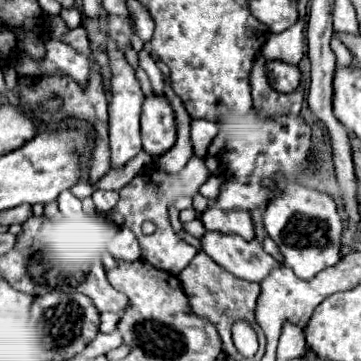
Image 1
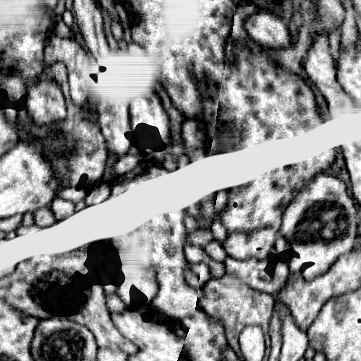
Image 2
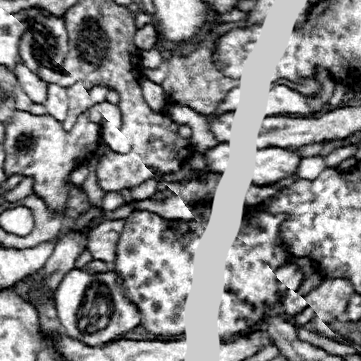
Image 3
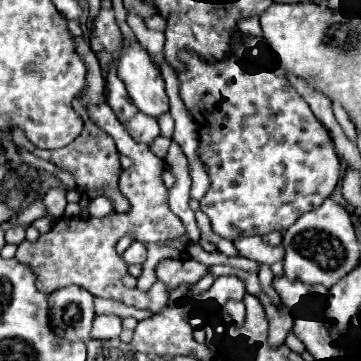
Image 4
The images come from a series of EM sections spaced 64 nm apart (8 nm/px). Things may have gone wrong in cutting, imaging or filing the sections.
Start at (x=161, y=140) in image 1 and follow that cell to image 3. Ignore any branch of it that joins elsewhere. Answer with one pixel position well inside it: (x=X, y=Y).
(x=264, y=166)

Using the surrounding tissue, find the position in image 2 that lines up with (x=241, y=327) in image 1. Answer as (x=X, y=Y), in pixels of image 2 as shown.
(x=249, y=338)

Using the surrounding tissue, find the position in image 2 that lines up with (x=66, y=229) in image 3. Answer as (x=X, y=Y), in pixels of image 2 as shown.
(x=253, y=289)

